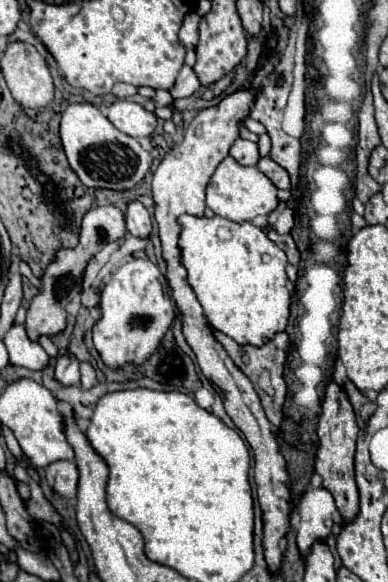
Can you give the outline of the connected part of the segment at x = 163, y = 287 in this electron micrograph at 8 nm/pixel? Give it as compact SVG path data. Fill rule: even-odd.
M135 259L119 267L101 291L101 321L93 327L93 343L109 367L143 363L173 323L175 309L169 297L165 275L147 259Z

